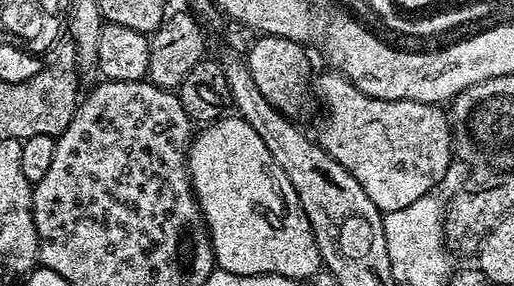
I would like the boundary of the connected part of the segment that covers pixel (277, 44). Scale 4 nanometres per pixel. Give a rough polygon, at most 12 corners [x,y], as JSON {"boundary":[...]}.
{"boundary":[[257,35],[246,61],[262,98],[299,118],[314,92],[309,49]]}

